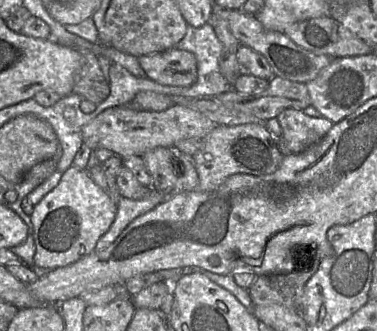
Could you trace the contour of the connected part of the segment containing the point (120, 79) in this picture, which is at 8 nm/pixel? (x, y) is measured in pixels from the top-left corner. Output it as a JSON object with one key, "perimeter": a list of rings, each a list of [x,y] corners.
{"perimeter":[[[114,62],[111,63],[109,68],[109,86],[110,86],[110,94],[102,103],[97,105],[95,109],[95,118],[104,110],[110,107],[128,105],[132,103],[137,93],[141,91],[153,91],[156,93],[164,94],[163,86],[168,85],[158,84],[158,82],[155,83],[155,81],[151,80],[148,77],[145,78],[136,77],[133,74],[131,74],[125,67]]]}

